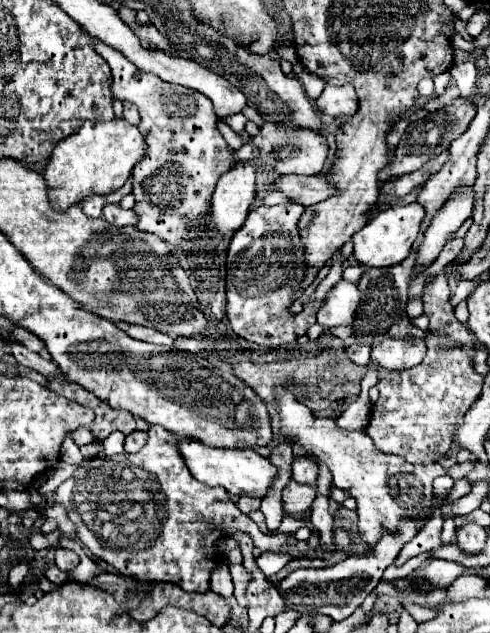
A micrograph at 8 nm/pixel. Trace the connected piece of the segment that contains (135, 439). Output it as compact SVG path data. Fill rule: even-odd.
M131 432L127 438L125 438L125 452L139 452L143 446L145 446L145 440L147 440L147 434L145 432Z

